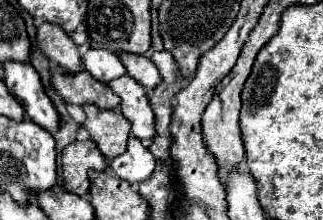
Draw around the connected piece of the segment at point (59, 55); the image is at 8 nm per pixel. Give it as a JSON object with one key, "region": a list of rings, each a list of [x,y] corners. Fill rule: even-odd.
{"region":[[[41,23],[37,27],[37,43],[39,43],[39,49],[51,61],[61,65],[69,73],[77,73],[83,69],[83,61],[77,45],[67,33],[63,33],[63,29],[59,29],[59,25]]]}

